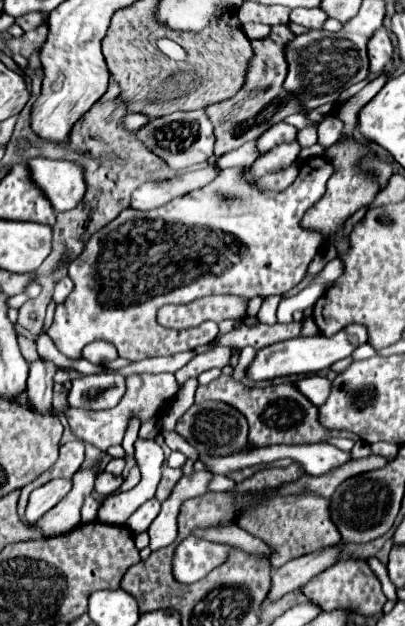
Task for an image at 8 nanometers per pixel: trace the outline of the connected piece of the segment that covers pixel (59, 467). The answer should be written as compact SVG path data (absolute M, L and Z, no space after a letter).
M72 440L72 442L66 442L64 446L60 446L60 458L56 460L56 464L46 470L44 474L40 474L34 482L30 482L28 486L24 486L20 490L20 502L18 502L18 512L24 514L24 508L28 504L28 496L34 488L54 480L54 478L66 478L66 480L72 480L72 476L76 474L76 470L82 466L84 462L84 442L82 440Z

